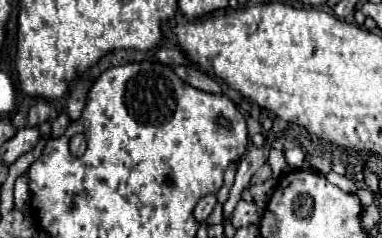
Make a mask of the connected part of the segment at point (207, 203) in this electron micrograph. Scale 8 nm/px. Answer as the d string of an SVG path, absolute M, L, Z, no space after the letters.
M214 194L204 196L204 198L194 206L194 218L196 218L198 222L206 222L206 218L210 216L214 204L216 204L216 196L214 196Z

